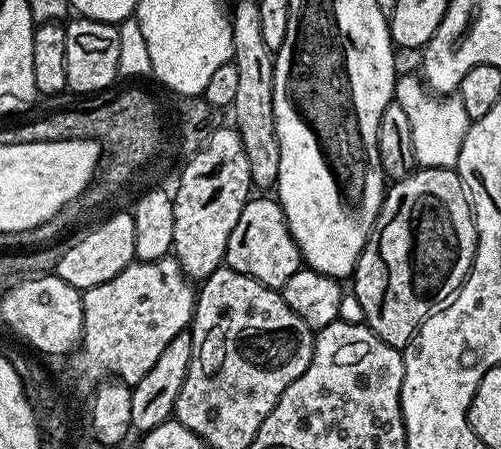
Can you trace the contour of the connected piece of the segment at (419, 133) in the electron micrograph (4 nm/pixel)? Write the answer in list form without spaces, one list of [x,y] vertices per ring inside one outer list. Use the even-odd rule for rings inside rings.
[[[417,73],[406,74],[394,83],[394,101],[404,108],[408,124],[412,124],[414,160],[419,167],[449,170],[457,167],[460,144],[472,119],[464,112],[464,104],[457,96],[439,96],[424,85]]]

